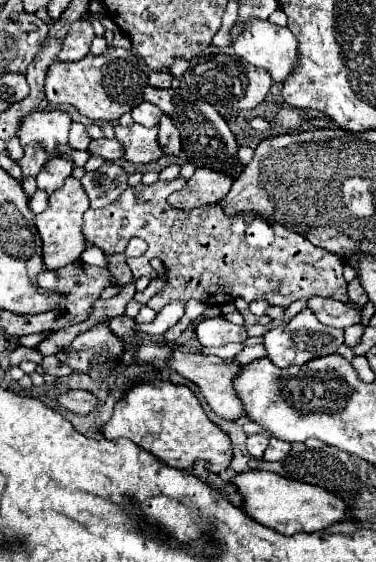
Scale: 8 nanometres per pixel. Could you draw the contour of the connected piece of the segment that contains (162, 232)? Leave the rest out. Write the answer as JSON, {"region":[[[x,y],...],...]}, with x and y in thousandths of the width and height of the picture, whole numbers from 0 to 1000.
{"region":[[[471,317],[449,324],[418,320],[412,327],[370,324],[364,331],[343,331],[301,363],[263,370],[263,374],[237,370],[221,384],[226,423],[242,434],[279,445],[285,452],[311,452],[311,448],[327,452],[354,420],[370,420],[396,434],[380,456],[338,459],[338,470],[359,495],[370,491],[412,495],[418,484],[402,477],[396,463],[423,459],[434,466],[439,473],[434,491],[444,495],[444,512],[396,534],[396,548],[428,552],[434,537],[455,537],[455,534],[497,537],[508,530],[529,537],[551,537],[551,541],[598,541],[598,537],[620,537],[636,527],[652,530],[657,537],[673,537],[705,527],[721,544],[737,541],[753,548],[763,548],[774,537],[795,530],[832,530],[832,527],[864,527],[864,530],[896,530],[907,537],[928,537],[923,502],[912,495],[918,466],[907,456],[880,452],[848,438],[832,438],[816,423],[806,423],[785,409],[769,409],[737,395],[715,395],[673,381],[604,384],[593,381],[593,370],[582,363],[551,363],[519,374],[465,374],[455,370],[444,352],[465,338],[481,338],[492,327],[497,327],[492,317]]]}

